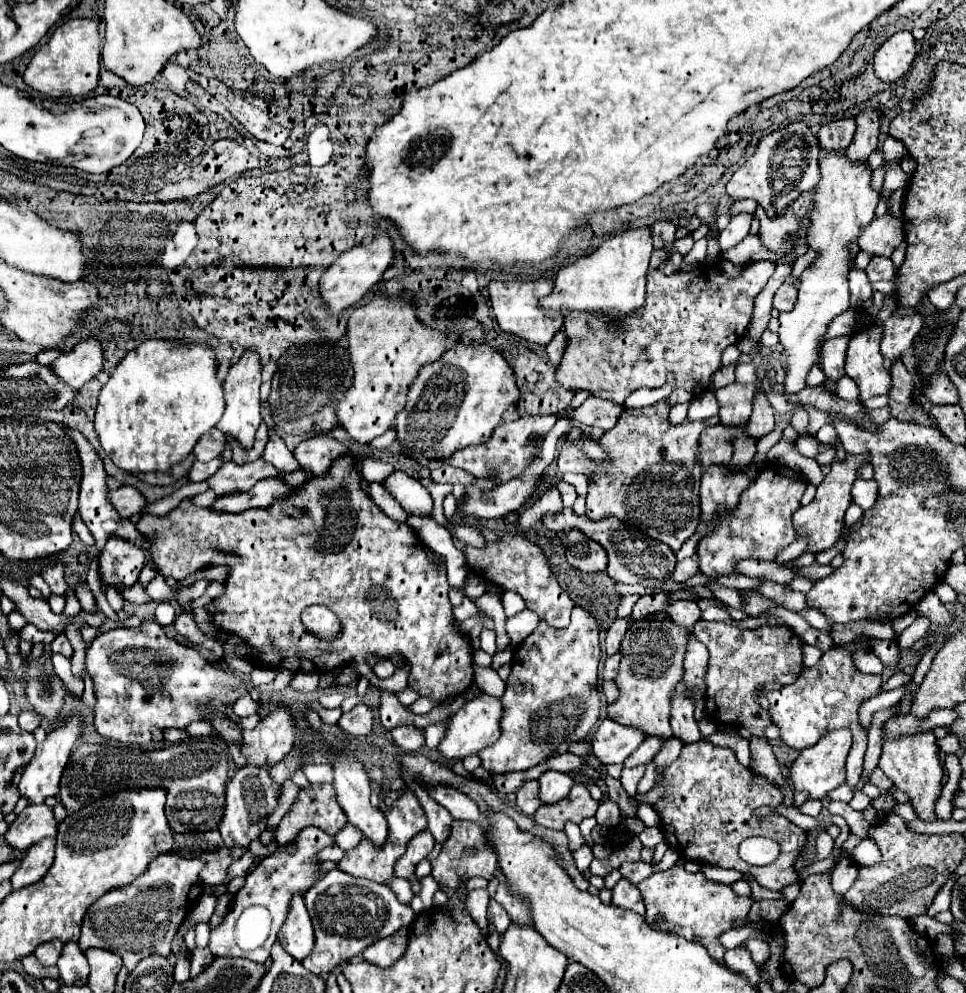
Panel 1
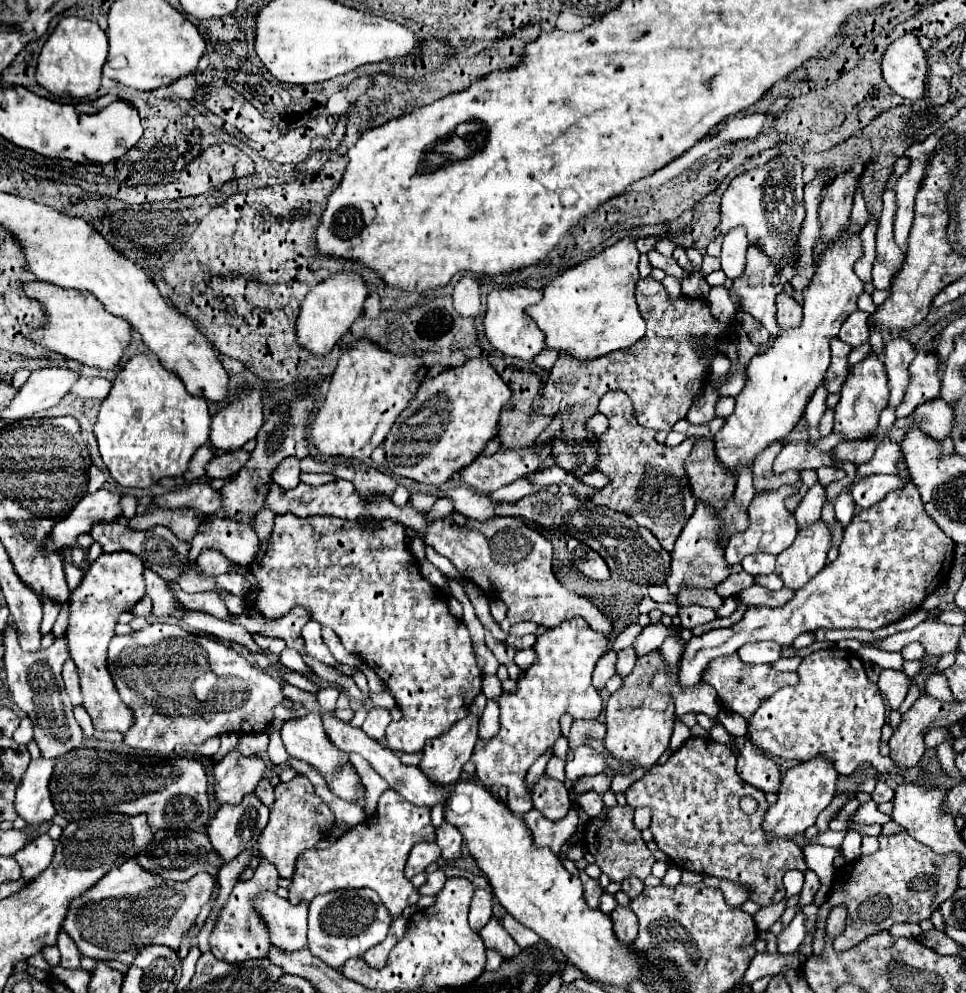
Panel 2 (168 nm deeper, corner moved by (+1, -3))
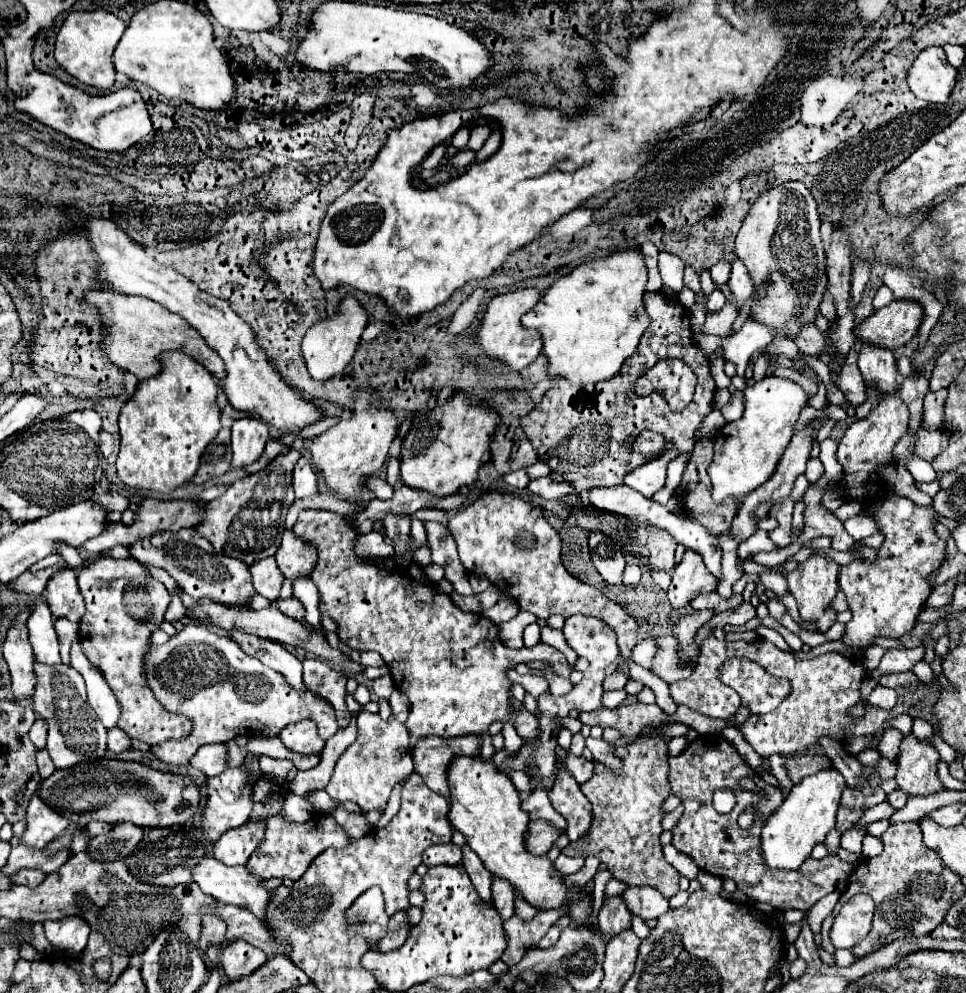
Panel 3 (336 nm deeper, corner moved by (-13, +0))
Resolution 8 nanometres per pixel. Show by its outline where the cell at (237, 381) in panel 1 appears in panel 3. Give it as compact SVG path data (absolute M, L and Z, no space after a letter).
M242 417L232 425L232 469L244 469L260 459L266 441L270 439L268 425L256 417Z

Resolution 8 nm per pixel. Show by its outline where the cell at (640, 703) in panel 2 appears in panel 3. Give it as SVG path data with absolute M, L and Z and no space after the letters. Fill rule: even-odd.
M642 735L636 743L618 747L614 755L622 761L622 769L612 771L602 763L594 761L594 775L580 789L594 807L592 827L584 837L562 849L570 857L598 857L614 879L628 887L650 885L660 891L666 899L678 893L678 871L666 863L660 845L662 833L662 803L670 795L668 783L668 741L658 737ZM656 835L656 839L642 837Z

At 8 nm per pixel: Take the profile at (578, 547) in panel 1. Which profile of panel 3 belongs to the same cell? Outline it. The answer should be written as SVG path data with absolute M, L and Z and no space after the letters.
M610 549L610 555L592 555L592 563L606 583L610 583L610 585L622 583L624 555L620 549Z

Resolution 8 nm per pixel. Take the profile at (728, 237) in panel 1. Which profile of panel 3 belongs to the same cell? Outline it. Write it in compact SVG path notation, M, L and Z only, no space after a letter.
M736 259L736 263L732 265L730 279L728 279L728 289L734 295L734 301L726 301L726 303L732 305L736 311L740 311L744 307L744 303L748 301L750 293L754 291L752 283L750 283L750 275L746 275L746 267L742 267L740 259Z

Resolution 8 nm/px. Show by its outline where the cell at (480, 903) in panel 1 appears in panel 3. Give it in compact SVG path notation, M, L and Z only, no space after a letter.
M494 877L494 881L492 881L492 905L500 913L502 919L510 919L514 915L514 897L516 897L516 889L510 883L504 883L504 879Z

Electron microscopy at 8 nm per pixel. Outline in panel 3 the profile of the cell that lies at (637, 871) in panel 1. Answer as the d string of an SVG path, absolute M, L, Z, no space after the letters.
M628 887L622 893L622 899L624 899L628 911L632 915L638 915L644 921L658 919L660 915L664 915L670 909L668 899L664 899L652 887Z

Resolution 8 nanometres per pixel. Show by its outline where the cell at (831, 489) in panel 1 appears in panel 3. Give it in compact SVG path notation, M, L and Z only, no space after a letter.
M812 555L804 563L800 563L800 567L796 571L786 575L788 585L790 585L790 593L798 603L798 613L800 613L802 623L812 621L816 633L826 633L836 623L838 613L830 607L830 603L834 601L834 597L838 593L838 567L840 565L828 557Z

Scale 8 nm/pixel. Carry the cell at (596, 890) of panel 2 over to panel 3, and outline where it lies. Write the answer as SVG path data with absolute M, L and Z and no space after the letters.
M622 897L604 899L598 915L598 925L606 937L614 937L632 927L632 915L630 911L626 911L626 903L622 903Z

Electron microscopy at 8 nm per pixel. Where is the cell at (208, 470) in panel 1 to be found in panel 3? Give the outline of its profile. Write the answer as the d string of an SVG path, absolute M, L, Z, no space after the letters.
M270 439L268 445L266 445L266 451L264 451L264 455L262 455L262 459L258 459L258 463L252 463L250 467L246 467L246 471L248 471L248 473L256 473L256 471L264 469L274 457L286 455L286 451L290 451L288 445L284 445L284 443L276 441L276 439Z

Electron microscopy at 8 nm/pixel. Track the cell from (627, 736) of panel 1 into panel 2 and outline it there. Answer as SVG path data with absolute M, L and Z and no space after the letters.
M578 746L574 752L574 760L566 764L566 778L576 780L584 774L600 774L610 768L610 754L600 754L592 746Z

